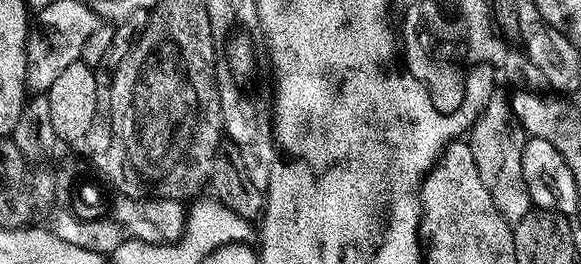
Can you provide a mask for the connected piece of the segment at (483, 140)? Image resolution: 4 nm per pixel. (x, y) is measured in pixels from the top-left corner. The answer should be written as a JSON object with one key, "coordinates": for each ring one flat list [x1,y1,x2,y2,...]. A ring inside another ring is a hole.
{"coordinates":[[506,106,499,107,496,111,484,110,470,128,469,142,473,149,473,161,477,161,477,173,481,175,485,189,489,189,493,205,497,205,497,209,507,218,507,222,514,225,532,214,533,204,529,197,529,189,525,185,525,173,521,173,523,148,520,140,517,141,511,136,510,126,512,127,512,124,509,122,509,111]]}

